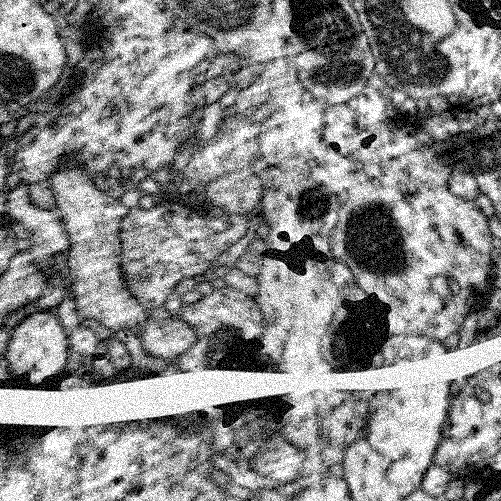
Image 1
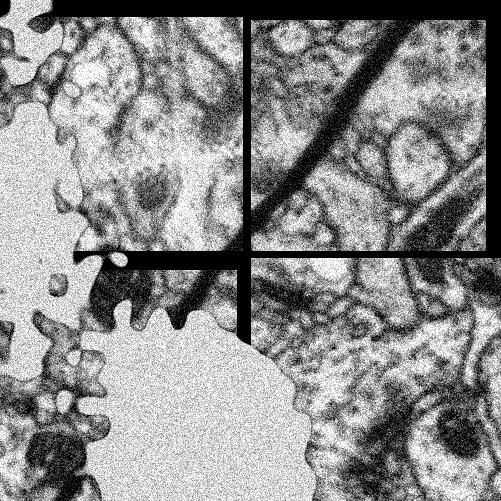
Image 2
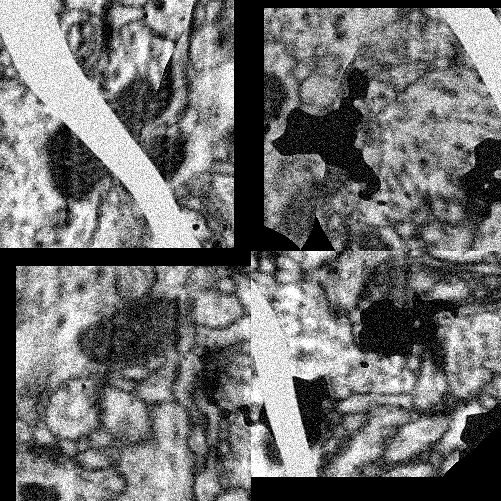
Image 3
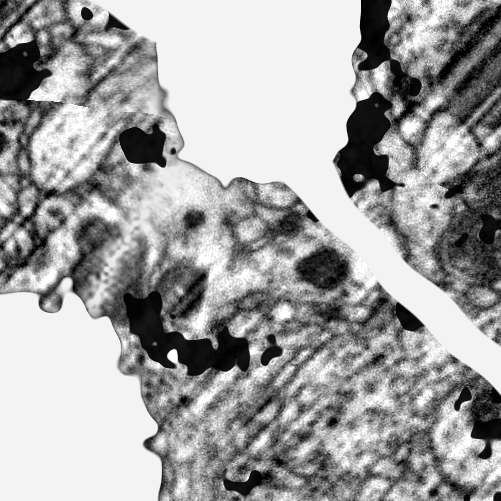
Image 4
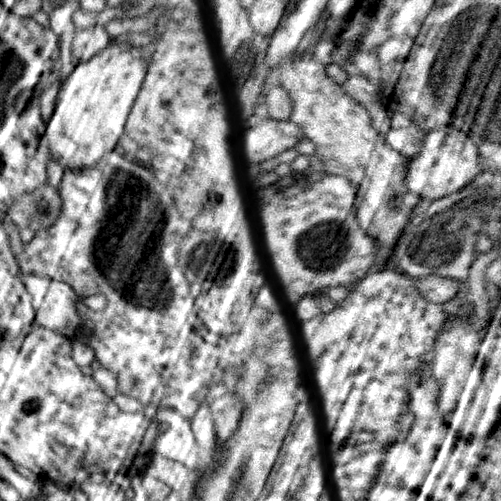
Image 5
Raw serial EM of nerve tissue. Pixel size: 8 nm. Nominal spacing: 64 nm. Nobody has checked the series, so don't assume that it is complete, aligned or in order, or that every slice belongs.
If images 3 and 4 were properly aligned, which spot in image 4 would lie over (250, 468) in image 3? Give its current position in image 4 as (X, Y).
(434, 82)

